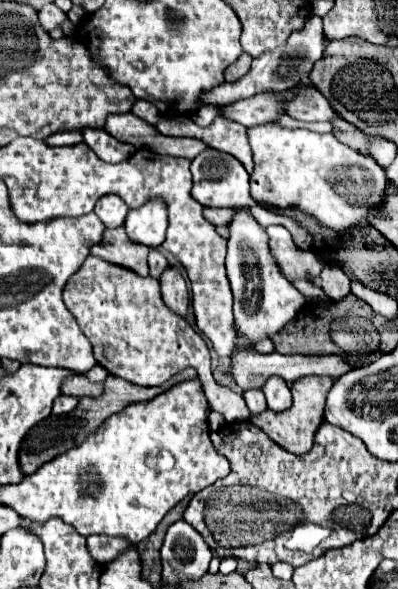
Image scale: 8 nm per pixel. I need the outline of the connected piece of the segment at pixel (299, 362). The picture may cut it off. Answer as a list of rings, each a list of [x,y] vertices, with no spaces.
[[[237,352],[231,356],[231,368],[227,374],[233,376],[235,382],[241,384],[243,390],[247,388],[261,388],[267,378],[271,376],[281,376],[285,382],[293,382],[297,378],[303,378],[303,376],[329,376],[333,380],[337,380],[339,376],[343,376],[345,372],[353,370],[353,366],[349,362],[345,362],[341,356],[283,356],[279,352],[271,352],[271,354],[255,354],[255,352]]]

